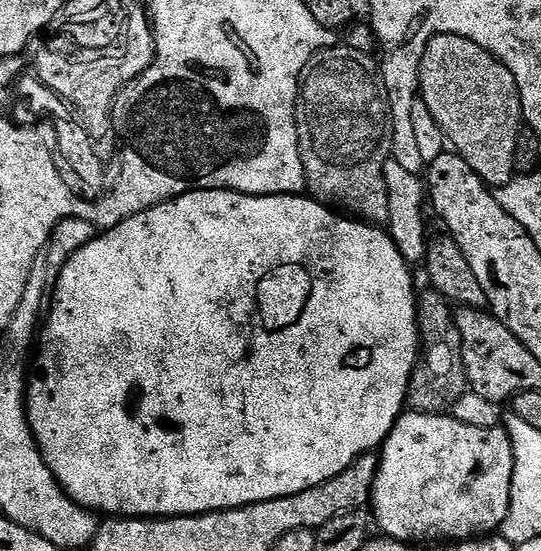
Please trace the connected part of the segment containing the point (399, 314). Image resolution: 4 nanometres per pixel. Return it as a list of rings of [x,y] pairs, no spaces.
[[[191,190],[191,191],[190,191],[190,193],[189,193],[189,194],[182,194],[182,195],[180,195],[180,196],[179,196],[179,197],[178,197],[178,198],[172,198],[172,199],[170,199],[170,201],[169,201],[169,202],[161,202],[161,204],[159,204],[159,205],[158,205],[158,206],[153,206],[153,208],[152,208],[152,209],[150,209],[150,210],[144,210],[144,211],[142,211],[142,213],[141,213],[141,214],[134,214],[134,215],[133,215],[133,217],[131,217],[131,218],[125,218],[125,220],[123,220],[123,222],[121,222],[121,224],[120,224],[120,225],[119,225],[119,226],[116,226],[116,227],[113,227],[113,228],[110,228],[110,229],[107,229],[107,230],[106,230],[106,231],[105,231],[105,232],[102,232],[102,233],[106,233],[106,234],[102,234],[102,235],[100,235],[100,236],[99,236],[99,238],[94,238],[94,239],[92,239],[92,240],[91,240],[91,242],[90,242],[90,243],[88,243],[88,244],[87,244],[87,246],[82,246],[82,247],[80,247],[80,248],[79,248],[79,250],[78,250],[78,251],[76,251],[76,252],[75,252],[75,254],[74,254],[74,255],[72,255],[72,256],[71,256],[71,258],[70,258],[70,259],[68,259],[68,260],[67,260],[67,262],[66,262],[66,267],[64,267],[64,268],[63,268],[63,270],[62,270],[62,275],[60,275],[60,276],[59,276],[59,278],[58,278],[58,287],[56,287],[56,288],[55,288],[55,290],[54,290],[54,287],[53,287],[53,290],[52,290],[52,302],[53,302],[53,298],[54,298],[54,307],[52,307],[52,308],[51,308],[51,310],[50,310],[50,307],[49,307],[49,310],[48,310],[48,318],[49,318],[49,314],[50,314],[50,330],[46,330],[46,329],[43,329],[43,330],[42,330],[42,331],[41,331],[41,334],[40,334],[40,346],[41,346],[41,342],[42,342],[42,355],[40,355],[40,356],[39,356],[39,358],[38,358],[38,366],[39,366],[39,368],[40,368],[40,369],[42,369],[42,375],[40,375],[40,376],[39,376],[39,378],[38,378],[38,379],[36,379],[36,380],[35,380],[35,382],[34,382],[34,379],[33,379],[33,381],[31,381],[31,382],[30,382],[30,383],[29,383],[29,386],[28,386],[28,393],[27,393],[27,395],[26,395],[26,413],[27,413],[27,415],[28,415],[28,417],[29,417],[29,420],[30,420],[30,428],[31,428],[31,430],[33,430],[33,431],[34,431],[34,440],[35,440],[35,442],[37,442],[37,443],[38,443],[38,448],[39,448],[39,450],[41,450],[41,451],[42,451],[42,459],[44,459],[44,461],[46,461],[46,467],[47,467],[47,468],[48,468],[48,469],[49,469],[49,470],[51,470],[51,472],[53,472],[53,473],[54,473],[54,479],[55,479],[55,480],[56,480],[56,481],[58,481],[58,484],[59,484],[59,486],[61,486],[61,487],[62,487],[62,489],[63,489],[63,490],[65,490],[65,491],[66,491],[66,494],[67,494],[67,496],[68,496],[68,497],[70,497],[70,498],[71,498],[71,499],[72,499],[72,500],[73,500],[73,501],[74,501],[74,502],[75,502],[75,504],[77,504],[77,506],[82,506],[82,507],[84,507],[84,509],[85,509],[85,510],[89,510],[89,511],[91,511],[91,512],[97,512],[97,513],[98,513],[98,514],[99,514],[99,515],[102,515],[102,516],[121,516],[121,517],[124,517],[124,518],[184,518],[184,517],[187,517],[187,516],[197,516],[197,515],[199,515],[199,514],[208,514],[208,513],[210,513],[210,511],[212,511],[212,510],[235,510],[235,509],[236,509],[236,508],[240,508],[240,507],[241,507],[241,506],[251,506],[251,505],[252,505],[252,504],[256,504],[256,503],[257,503],[257,502],[267,502],[267,501],[268,501],[268,500],[276,500],[276,499],[277,499],[277,498],[287,498],[287,497],[288,497],[288,496],[292,496],[292,495],[293,495],[293,494],[299,494],[299,493],[300,493],[300,492],[304,492],[304,491],[305,491],[305,490],[307,490],[307,489],[308,489],[308,488],[316,488],[316,487],[317,487],[317,486],[319,486],[319,485],[320,485],[320,484],[324,484],[324,483],[325,483],[325,482],[327,482],[327,481],[328,481],[328,480],[332,480],[332,479],[333,479],[333,478],[335,478],[335,477],[336,477],[336,476],[340,476],[340,472],[344,472],[344,471],[345,471],[345,470],[346,470],[346,469],[347,469],[347,468],[348,468],[348,467],[350,467],[350,465],[352,465],[352,463],[353,463],[353,462],[355,462],[355,461],[356,461],[356,460],[357,460],[357,458],[358,458],[358,457],[359,457],[359,456],[360,456],[360,455],[361,455],[361,454],[369,454],[369,453],[371,453],[371,452],[374,452],[374,451],[377,451],[377,450],[378,450],[378,449],[379,449],[379,447],[381,447],[381,445],[382,445],[382,443],[383,443],[383,442],[385,442],[385,440],[386,440],[386,437],[388,437],[388,435],[389,435],[389,434],[390,434],[390,433],[391,433],[391,432],[392,432],[392,428],[393,428],[393,427],[394,427],[394,426],[395,426],[395,425],[396,425],[396,423],[397,423],[397,422],[398,422],[398,420],[399,420],[399,418],[401,418],[401,417],[402,417],[402,415],[403,415],[403,413],[404,413],[404,407],[405,407],[405,406],[406,406],[406,393],[407,393],[407,392],[408,392],[408,388],[409,388],[409,387],[410,387],[410,378],[411,378],[411,377],[412,377],[412,376],[413,376],[413,375],[414,375],[414,368],[415,368],[415,366],[417,366],[417,365],[418,365],[418,363],[419,363],[419,361],[420,361],[420,331],[419,331],[419,329],[418,329],[418,315],[417,315],[417,313],[416,313],[416,289],[415,289],[415,290],[414,290],[414,282],[413,282],[413,280],[412,280],[412,279],[410,279],[410,270],[411,270],[411,267],[410,267],[410,266],[409,266],[409,265],[408,265],[408,263],[407,263],[407,261],[406,261],[406,259],[405,259],[405,258],[403,258],[403,256],[402,256],[402,254],[401,254],[401,253],[400,253],[400,251],[398,251],[398,245],[397,245],[397,244],[395,244],[395,242],[394,242],[394,240],[393,240],[393,238],[391,238],[391,237],[390,237],[390,235],[389,235],[389,233],[387,233],[387,231],[386,231],[386,230],[385,230],[385,229],[382,229],[382,228],[379,228],[379,227],[378,227],[378,226],[377,226],[377,225],[374,225],[374,224],[367,224],[367,223],[366,223],[366,222],[365,222],[365,221],[362,221],[362,220],[355,220],[355,219],[354,219],[354,218],[353,218],[353,217],[350,217],[350,216],[339,216],[339,215],[338,215],[338,214],[337,214],[337,213],[335,213],[335,211],[334,211],[334,210],[333,210],[333,209],[331,209],[331,207],[329,207],[329,206],[327,206],[327,205],[325,205],[325,204],[323,204],[323,203],[321,203],[321,202],[319,202],[319,201],[317,201],[317,200],[315,200],[315,199],[314,199],[314,198],[313,198],[313,197],[310,197],[310,196],[303,196],[303,195],[302,195],[302,194],[269,194],[269,195],[268,195],[268,196],[260,196],[260,195],[259,195],[259,194],[237,194],[237,193],[236,193],[236,191],[234,191],[234,190]]]

